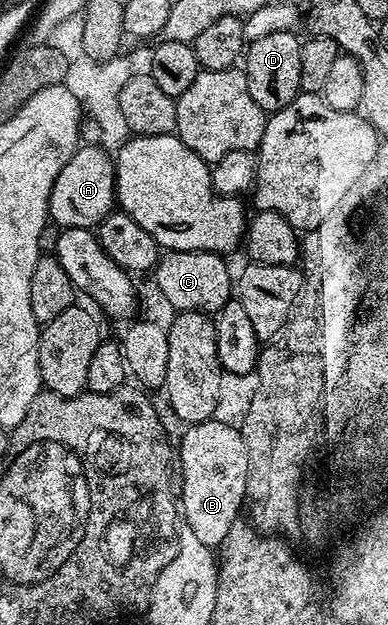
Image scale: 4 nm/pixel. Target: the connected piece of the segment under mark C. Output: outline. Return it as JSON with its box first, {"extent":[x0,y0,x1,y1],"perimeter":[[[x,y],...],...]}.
{"extent":[153,251,233,315],"perimeter":[[[167,251],[153,270],[153,283],[161,289],[176,311],[198,309],[208,315],[218,313],[233,297],[233,273],[227,270],[222,256],[209,251]]]}

